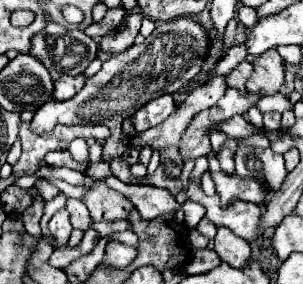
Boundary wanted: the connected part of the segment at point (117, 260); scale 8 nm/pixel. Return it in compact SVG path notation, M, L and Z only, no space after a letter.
M110 241L106 245L106 255L102 265L114 265L114 267L124 267L136 259L136 249L130 245L124 245L120 241Z

